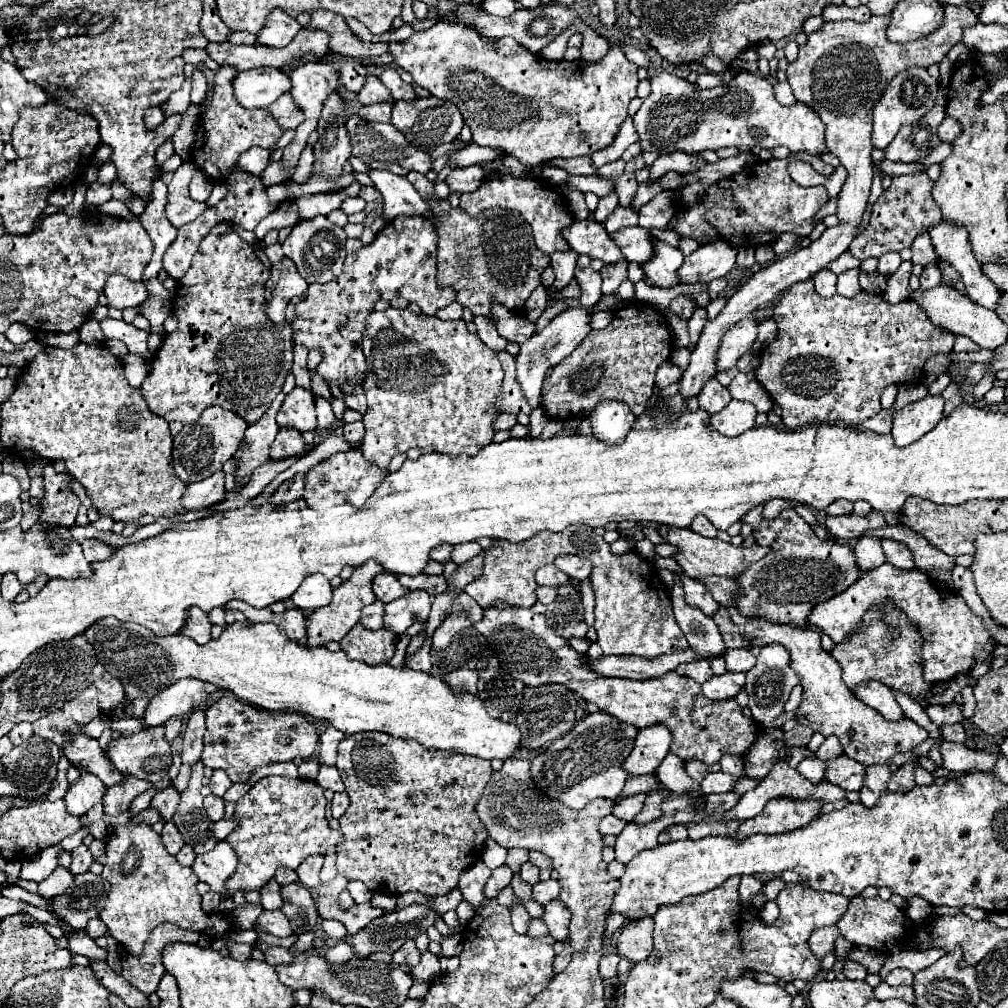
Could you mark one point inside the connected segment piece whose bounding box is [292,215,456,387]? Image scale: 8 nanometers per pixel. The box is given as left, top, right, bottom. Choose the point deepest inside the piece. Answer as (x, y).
(401, 262)

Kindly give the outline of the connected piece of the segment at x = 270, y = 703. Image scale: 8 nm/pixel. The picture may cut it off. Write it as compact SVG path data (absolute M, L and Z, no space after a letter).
M106 617L90 625L84 637L92 643L96 657L104 665L104 669L114 673L122 681L128 699L140 699L140 697L152 699L156 693L176 683L178 679L192 677L228 689L238 699L266 711L298 711L314 719L328 719L336 729L344 731L346 735L360 731L382 731L392 737L414 739L426 749L468 753L468 755L478 755L482 759L502 759L502 761L510 759L520 749L522 741L522 733L516 723L492 719L486 713L480 697L472 693L456 695L450 685L424 671L390 667L390 665L370 667L362 661L348 661L344 651L332 653L326 647L306 649L300 643L286 639L284 633L272 623L244 625L236 621L226 625L226 629L220 633L218 639L210 639L206 645L198 645L196 641L180 633L174 633L170 637L156 637L150 629L142 625L122 623L116 617Z

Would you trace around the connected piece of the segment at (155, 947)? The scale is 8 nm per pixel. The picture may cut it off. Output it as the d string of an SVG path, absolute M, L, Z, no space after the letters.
M162 923L150 933L146 947L140 955L122 957L122 977L146 995L156 991L156 985L164 973L162 947L177 941L200 945L200 947L210 947L210 939L206 935L186 931L186 929L170 925L170 923Z

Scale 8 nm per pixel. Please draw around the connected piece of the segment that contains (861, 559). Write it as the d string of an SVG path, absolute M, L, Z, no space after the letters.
M870 535L860 537L858 543L854 545L854 553L856 553L858 567L860 567L862 571L876 569L876 567L880 567L880 565L886 561L878 537L870 537Z

